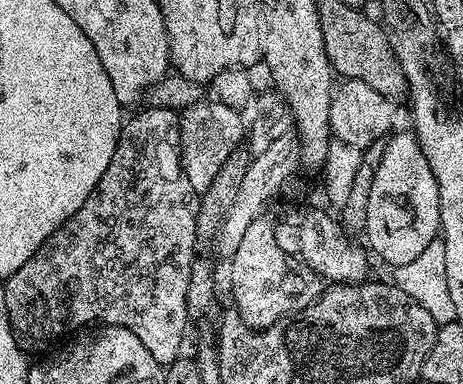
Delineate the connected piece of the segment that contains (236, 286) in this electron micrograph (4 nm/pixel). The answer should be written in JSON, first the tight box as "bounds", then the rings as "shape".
{"bounds":[229,214,325,329],"shape":[[[260,214],[245,230],[237,250],[229,257],[231,264],[231,296],[244,324],[253,329],[268,328],[288,316],[305,310],[319,297],[325,284],[319,273],[305,264],[300,264],[294,256],[281,250],[279,239],[275,237],[276,221],[266,220]]]}

